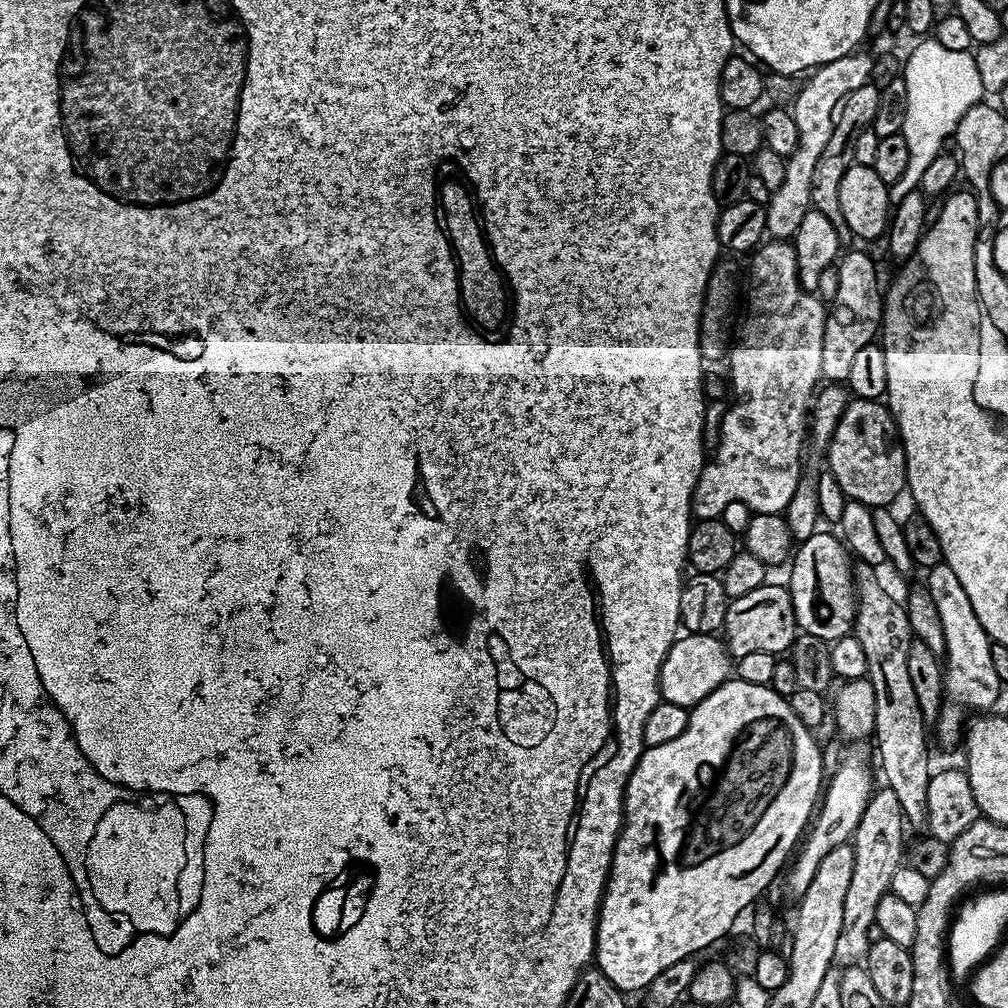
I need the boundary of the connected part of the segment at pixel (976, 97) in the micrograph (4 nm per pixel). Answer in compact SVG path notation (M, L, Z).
M935 42L918 45L909 54L908 61L907 58L903 61L902 83L906 97L902 135L910 150L910 162L906 166L906 174L902 174L902 178L888 189L888 198L892 202L917 191L930 162L943 153L943 140L955 133L961 118L986 96L975 55L971 51L946 50L946 46Z

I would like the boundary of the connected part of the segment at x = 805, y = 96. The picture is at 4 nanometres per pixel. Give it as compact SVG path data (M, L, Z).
M853 54L843 56L829 64L822 64L803 81L800 96L794 103L794 112L800 145L787 157L785 181L776 192L771 193L767 201L767 231L776 236L795 237L796 230L803 216L810 209L812 198L812 175L816 169L818 158L822 158L822 150L826 150L826 142L830 142L830 134L836 125L834 117L848 95L858 86L869 83L873 75L873 57Z

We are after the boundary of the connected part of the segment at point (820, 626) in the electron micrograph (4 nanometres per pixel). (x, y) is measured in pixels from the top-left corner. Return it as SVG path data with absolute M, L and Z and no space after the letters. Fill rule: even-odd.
M817 530L798 544L791 566L786 587L792 595L799 631L827 642L849 635L856 622L856 582L854 560L844 540L839 535Z

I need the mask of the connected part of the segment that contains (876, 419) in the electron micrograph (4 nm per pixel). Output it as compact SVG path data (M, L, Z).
M860 397L851 399L836 426L826 457L828 457L828 472L836 478L845 499L864 503L871 508L888 506L894 503L892 501L900 494L902 496L907 487L905 454L899 442L899 427L883 401L866 400Z

